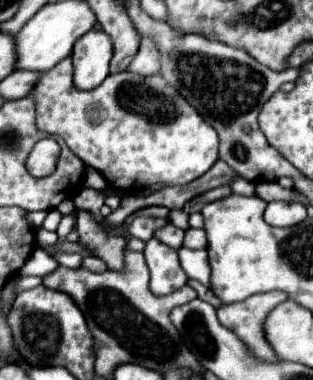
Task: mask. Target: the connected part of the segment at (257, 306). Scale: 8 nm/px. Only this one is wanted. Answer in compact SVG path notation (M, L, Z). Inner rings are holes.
M283 291L259 293L259 295L251 295L241 303L223 305L221 309L217 309L217 315L221 325L231 329L235 335L239 335L239 339L251 349L255 357L259 357L261 361L279 363L279 359L275 357L275 351L265 339L263 323L265 323L265 317L271 313L271 309L275 309L279 303L287 299L289 299L287 293Z

